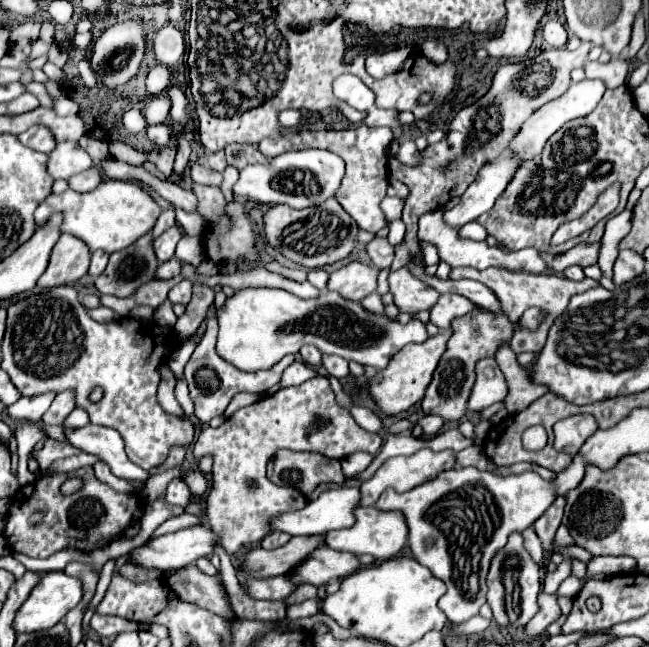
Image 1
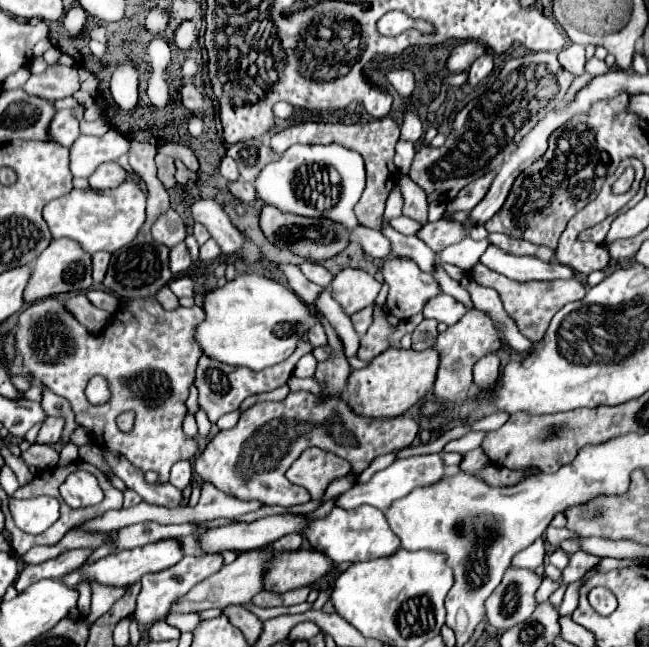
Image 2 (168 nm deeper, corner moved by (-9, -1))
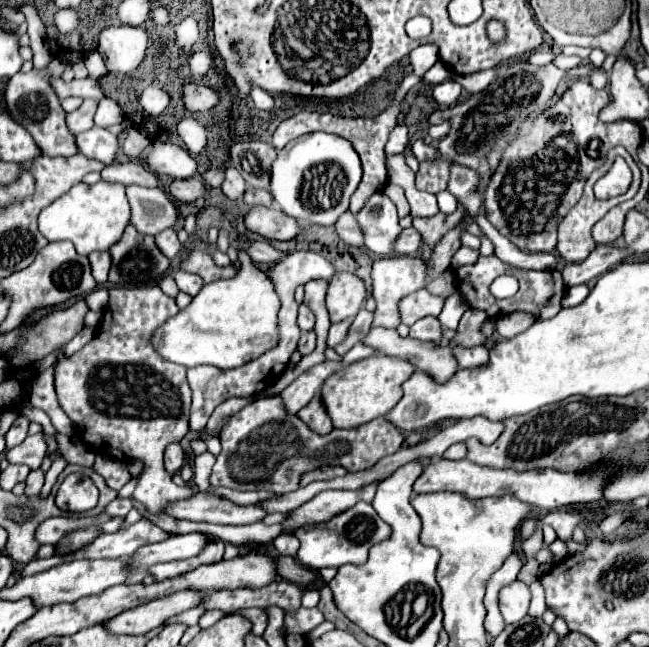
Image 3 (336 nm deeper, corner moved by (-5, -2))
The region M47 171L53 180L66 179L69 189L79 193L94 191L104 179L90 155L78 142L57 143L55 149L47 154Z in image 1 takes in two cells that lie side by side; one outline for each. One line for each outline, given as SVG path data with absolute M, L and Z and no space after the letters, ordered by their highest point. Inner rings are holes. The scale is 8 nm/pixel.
M72 141L57 143L55 149L47 154L47 159L48 175L53 180L67 180L95 166L90 155L78 145L78 142Z
M90 167L87 171L82 171L78 175L74 175L67 179L69 189L79 193L87 193L94 191L101 181L104 179L103 174L98 167Z

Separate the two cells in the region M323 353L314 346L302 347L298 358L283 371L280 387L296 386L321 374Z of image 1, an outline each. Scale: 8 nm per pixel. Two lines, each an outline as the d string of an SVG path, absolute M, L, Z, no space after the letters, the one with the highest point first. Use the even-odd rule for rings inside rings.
M302 347L301 351L299 351L298 359L301 359L306 365L313 367L313 369L322 371L323 353L320 350L317 350L316 347Z
M297 358L283 371L279 384L281 388L296 386L320 374L321 371L313 369L313 367L306 365L301 359Z

